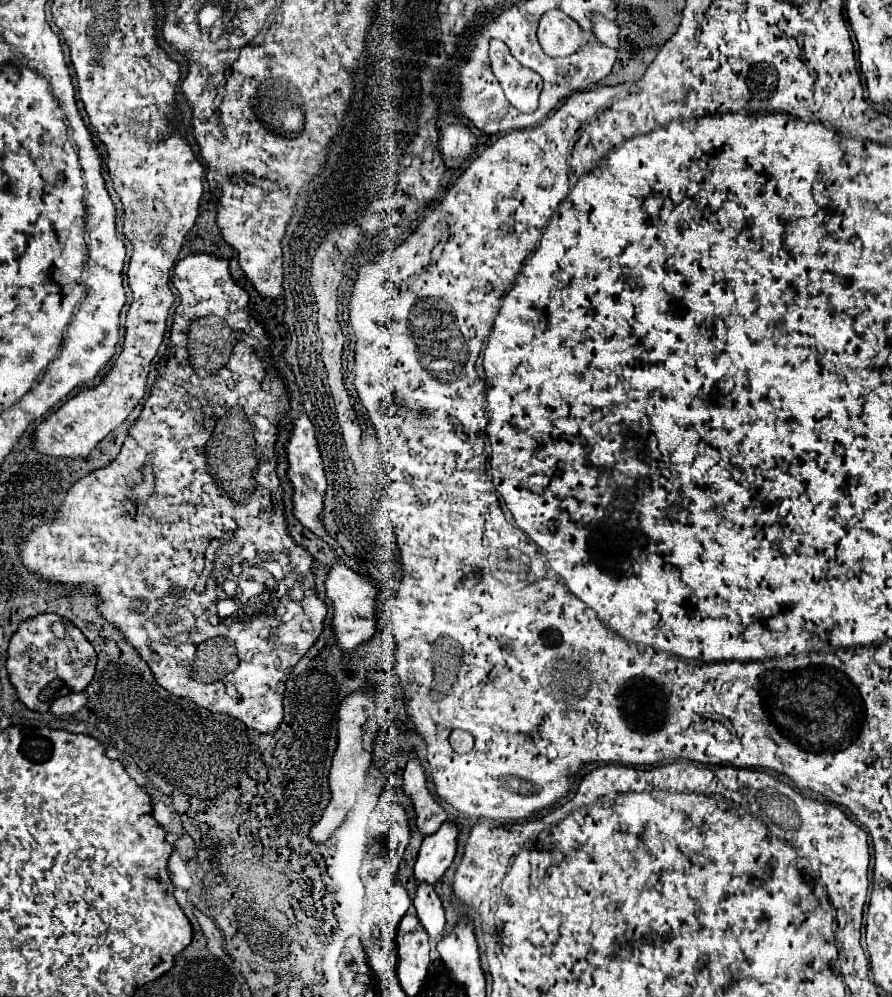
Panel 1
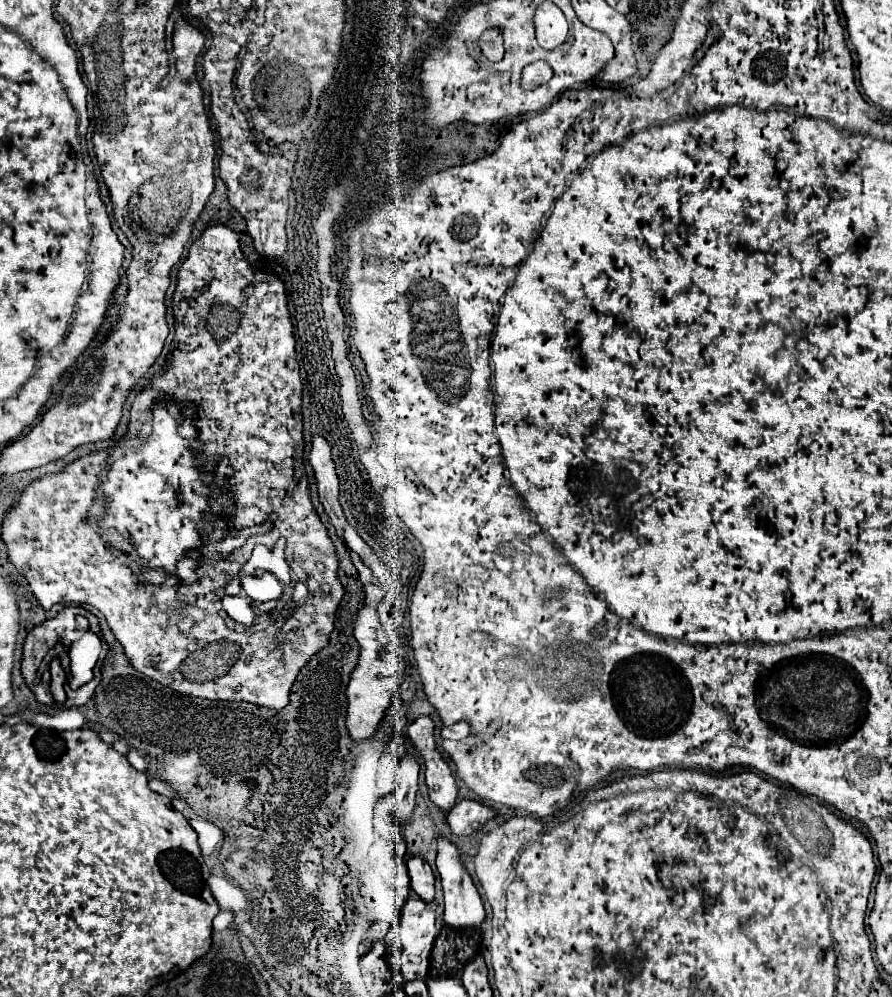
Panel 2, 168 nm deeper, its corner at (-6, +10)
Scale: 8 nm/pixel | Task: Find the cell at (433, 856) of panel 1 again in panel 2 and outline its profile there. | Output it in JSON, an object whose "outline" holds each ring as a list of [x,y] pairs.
{"outline":[[[465,799],[459,801],[447,815],[447,823],[453,835],[471,835],[487,825],[497,815],[497,811],[481,801]]]}

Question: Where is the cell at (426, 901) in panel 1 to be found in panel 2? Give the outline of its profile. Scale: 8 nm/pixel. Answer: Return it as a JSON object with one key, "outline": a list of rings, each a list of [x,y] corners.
{"outline":[[[411,853],[407,859],[407,867],[409,867],[409,879],[411,879],[411,889],[423,899],[423,901],[433,901],[435,897],[435,877],[433,871],[429,867],[429,863],[419,855],[419,853]]]}

